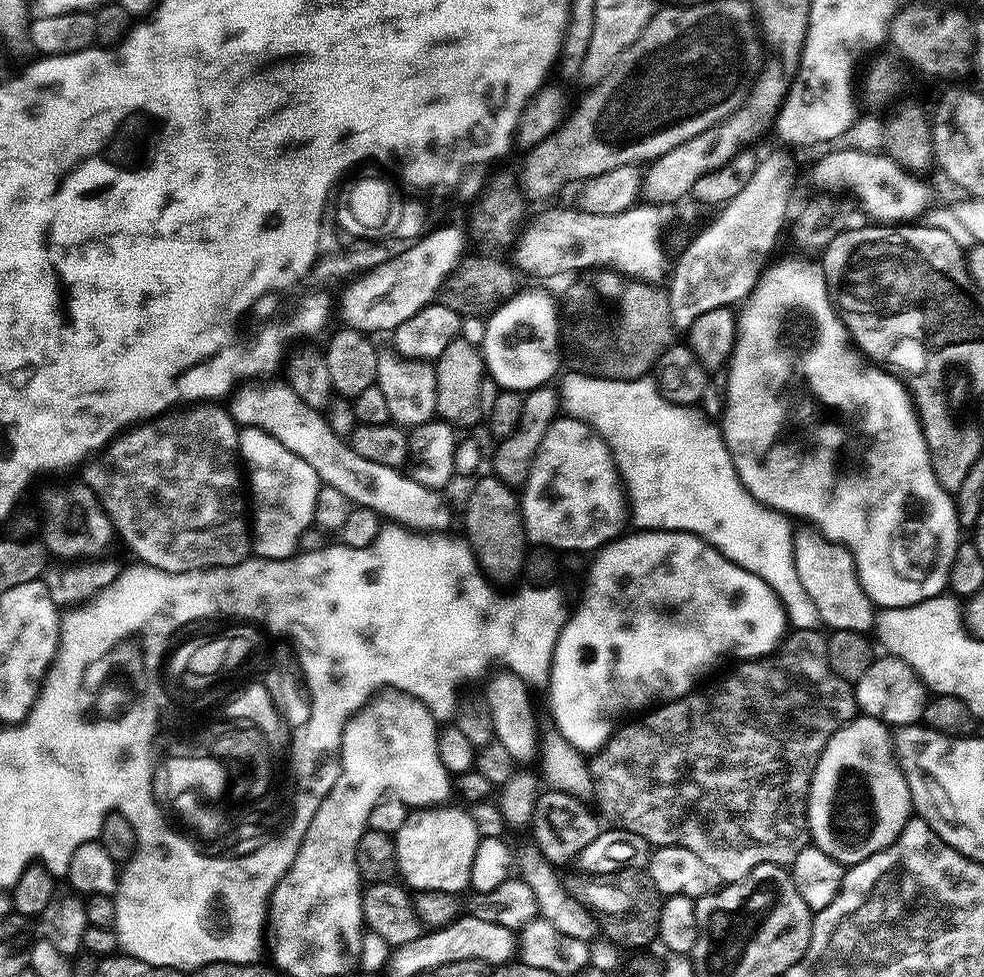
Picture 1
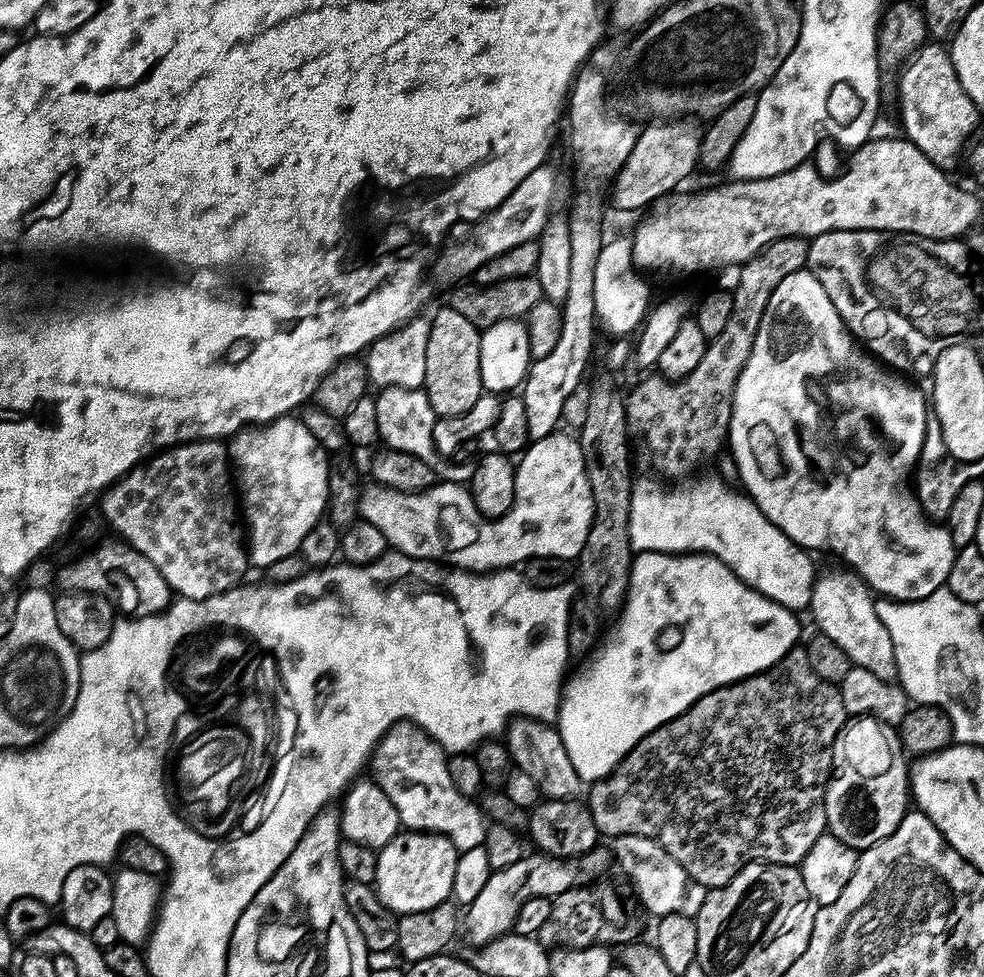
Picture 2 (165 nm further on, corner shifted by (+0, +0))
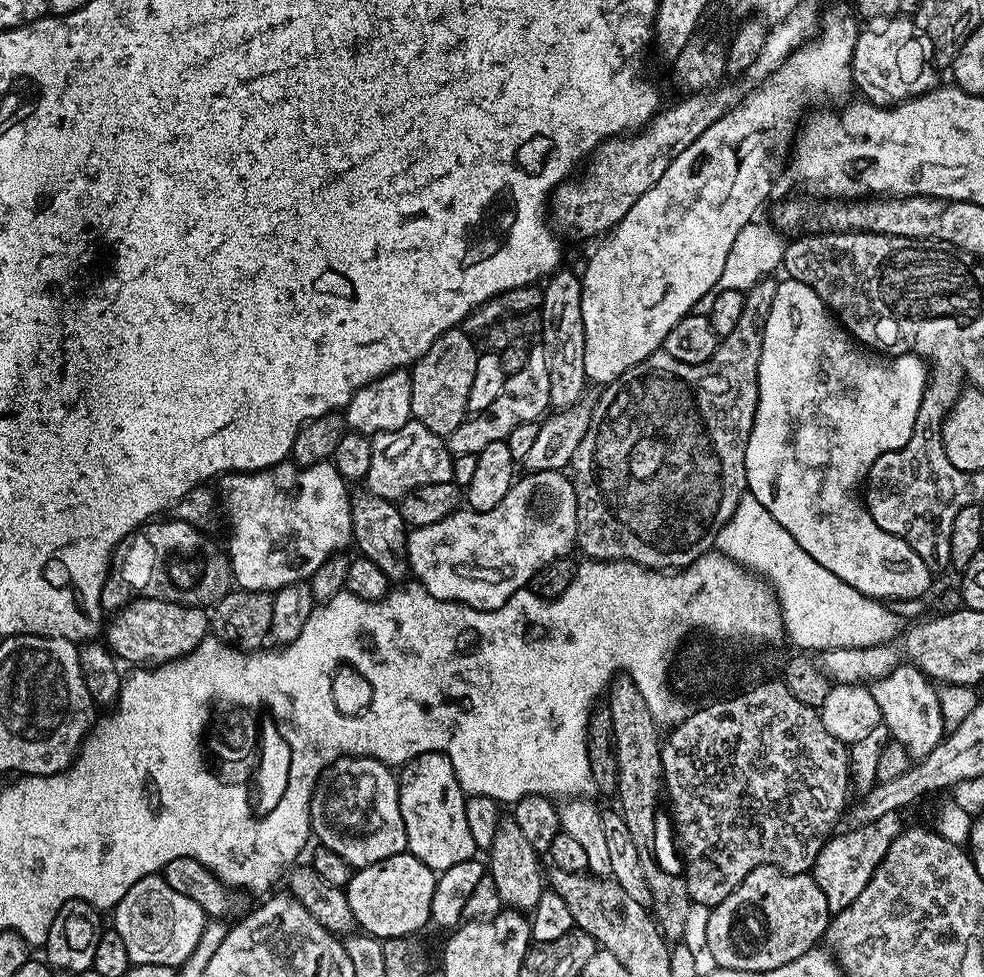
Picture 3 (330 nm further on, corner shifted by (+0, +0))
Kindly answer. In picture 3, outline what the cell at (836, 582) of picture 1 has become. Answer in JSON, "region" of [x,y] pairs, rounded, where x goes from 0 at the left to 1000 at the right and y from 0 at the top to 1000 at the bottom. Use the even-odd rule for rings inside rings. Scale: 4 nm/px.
{"region":[[[922,678],[916,679],[895,696],[885,697],[884,703],[888,710],[888,719],[892,719],[896,740],[902,745],[905,756],[914,759],[922,768],[924,775],[938,776],[943,774],[945,768],[952,766],[960,756],[961,742],[958,737],[954,707],[949,703],[948,697],[944,696],[934,684],[929,684]]]}

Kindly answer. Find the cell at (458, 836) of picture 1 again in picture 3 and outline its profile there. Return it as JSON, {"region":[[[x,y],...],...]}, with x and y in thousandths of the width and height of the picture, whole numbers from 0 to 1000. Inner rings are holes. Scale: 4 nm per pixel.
{"region":[[[412,870],[388,882],[380,882],[371,888],[363,888],[354,900],[354,922],[360,931],[363,947],[375,958],[389,964],[401,958],[418,958],[436,945],[439,937],[439,920],[444,894]]]}

